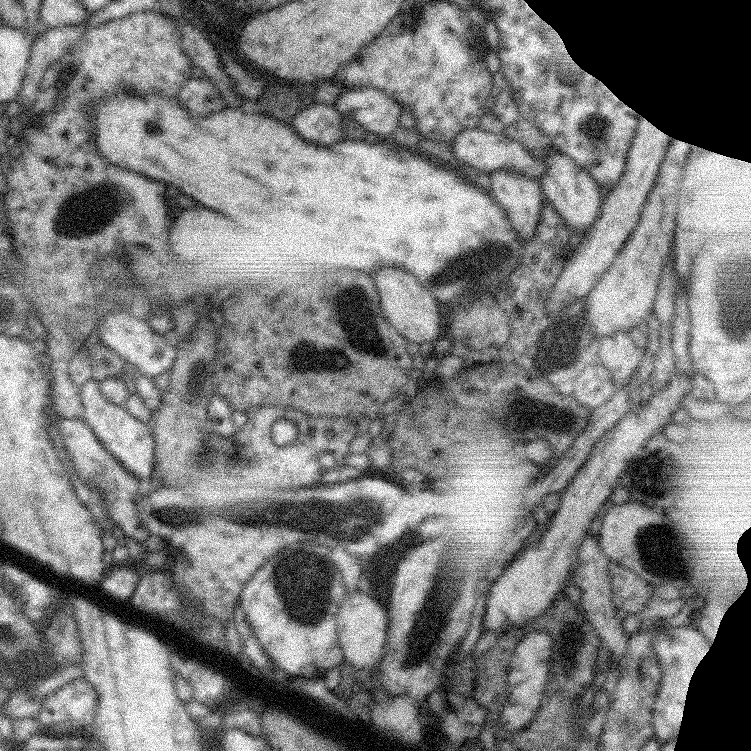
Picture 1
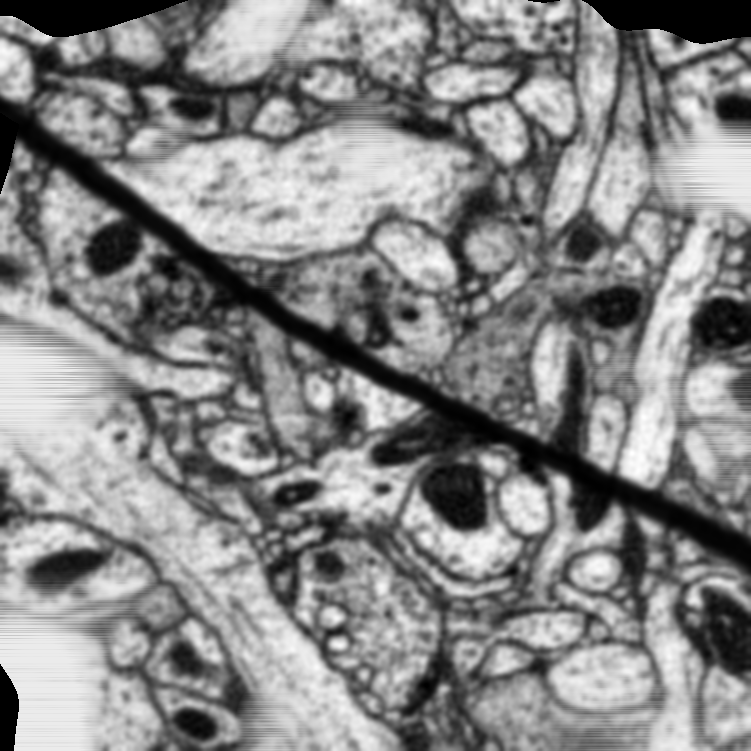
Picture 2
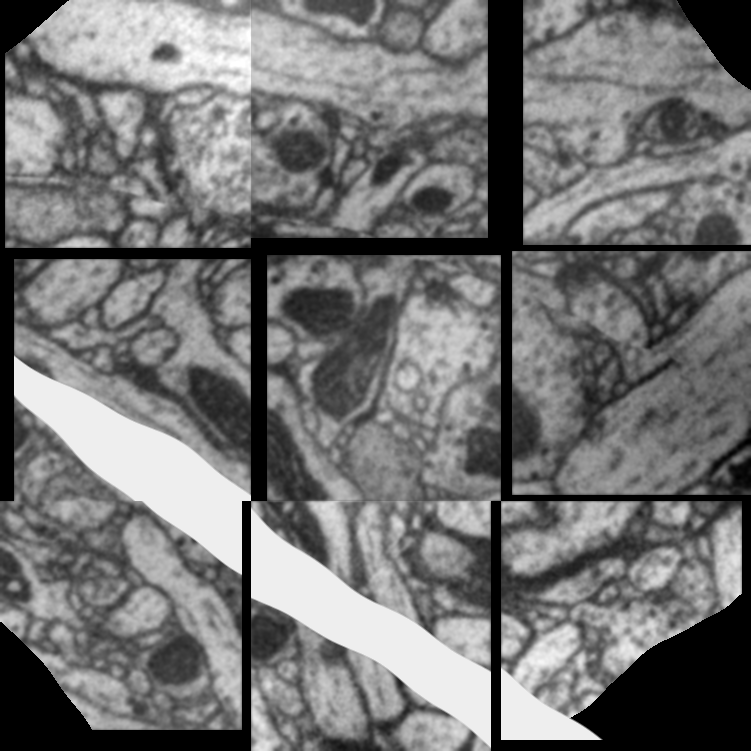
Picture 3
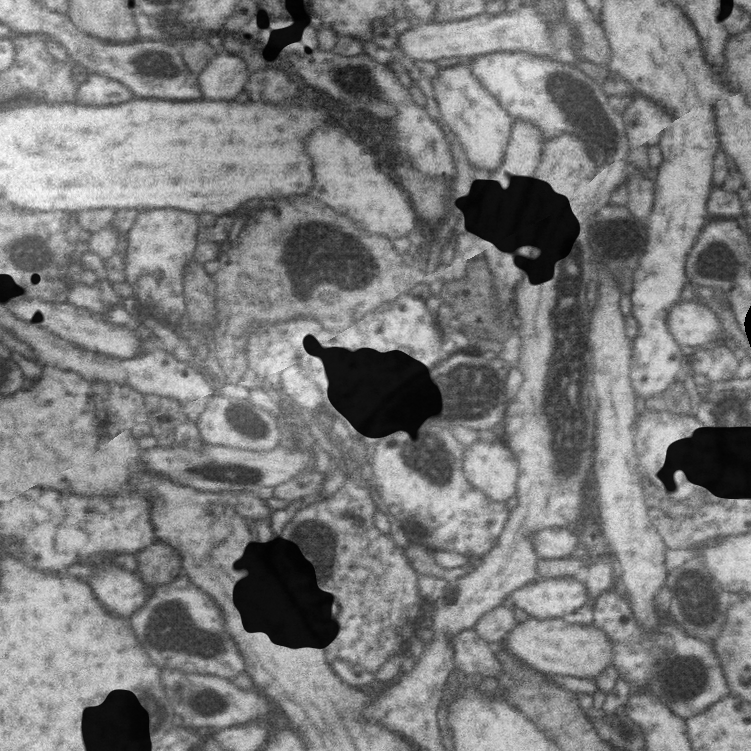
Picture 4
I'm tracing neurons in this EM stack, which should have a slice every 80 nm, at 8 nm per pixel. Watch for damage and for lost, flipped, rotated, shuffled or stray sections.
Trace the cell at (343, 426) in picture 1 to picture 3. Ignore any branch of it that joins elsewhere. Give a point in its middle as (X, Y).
(446, 341)

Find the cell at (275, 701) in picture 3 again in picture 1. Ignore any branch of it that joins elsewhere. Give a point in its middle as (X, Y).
(618, 352)

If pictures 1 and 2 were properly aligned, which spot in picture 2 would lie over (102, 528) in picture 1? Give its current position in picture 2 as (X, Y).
(245, 532)

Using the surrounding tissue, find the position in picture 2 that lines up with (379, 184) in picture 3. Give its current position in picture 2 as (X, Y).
(294, 492)

